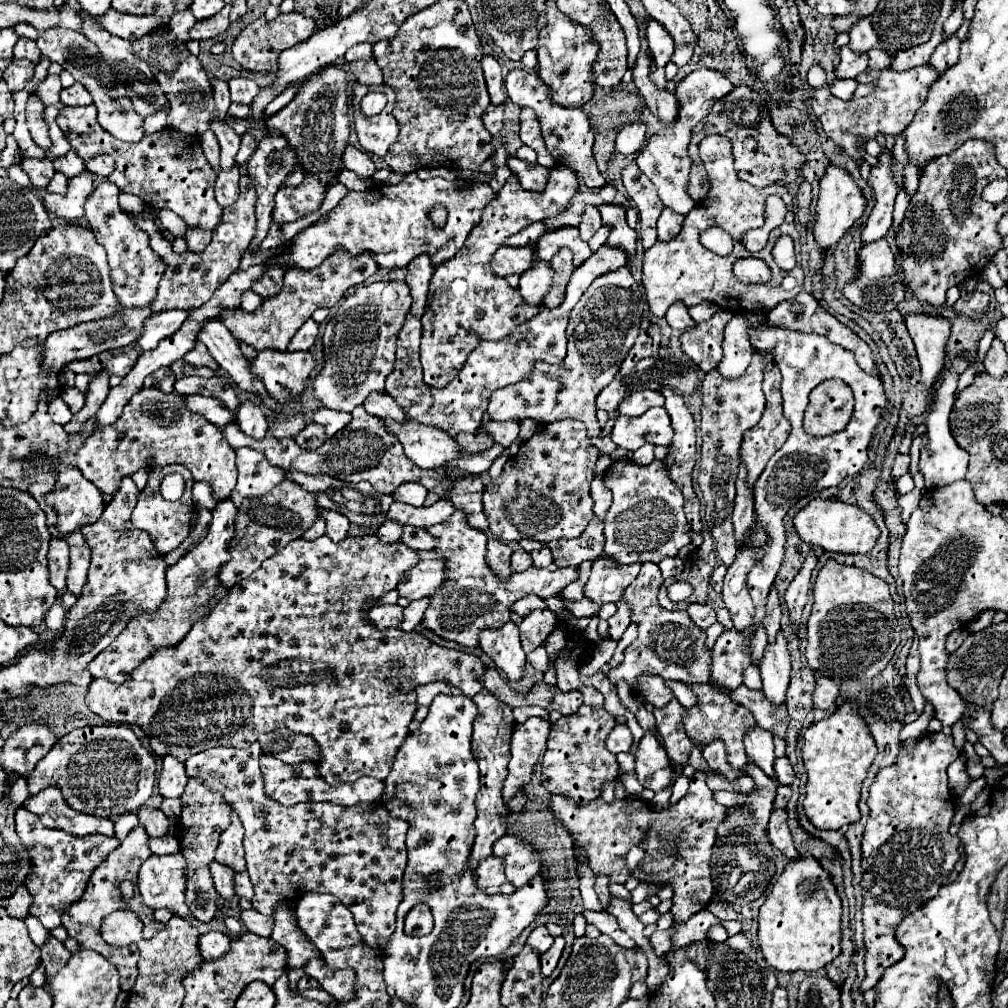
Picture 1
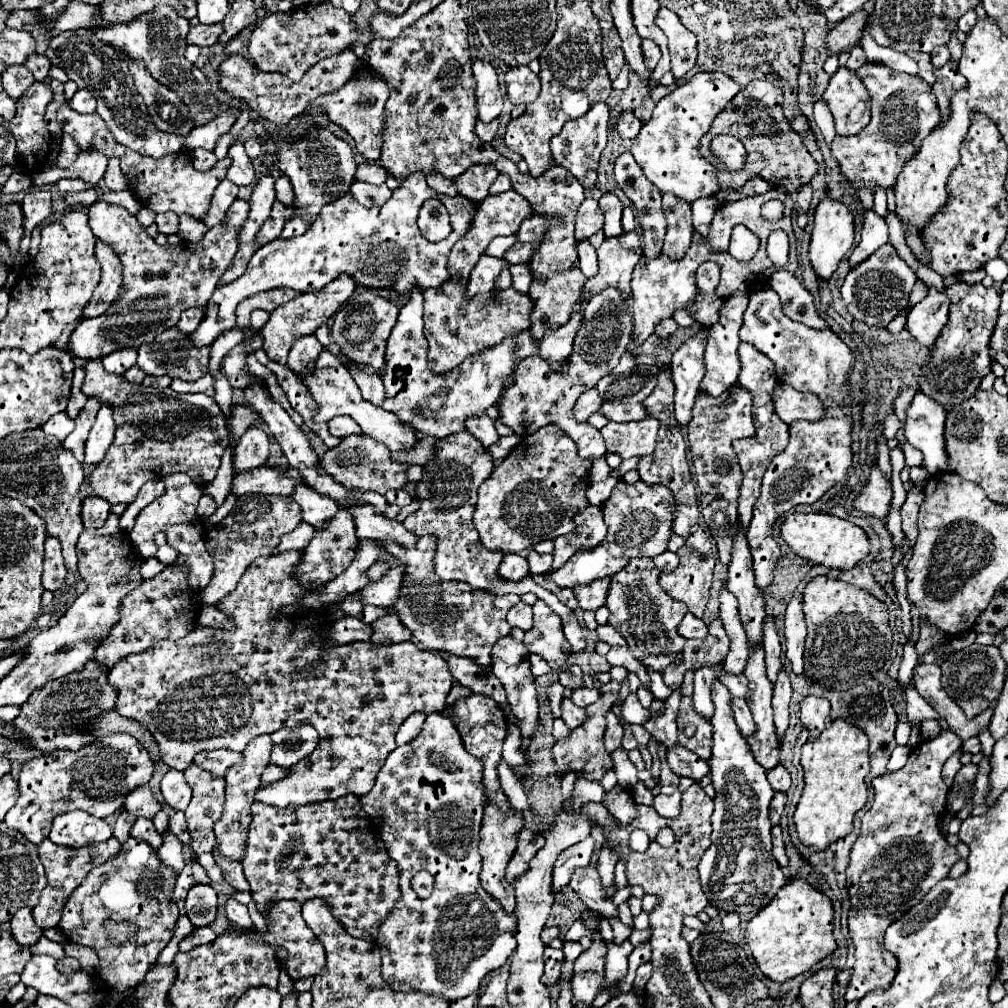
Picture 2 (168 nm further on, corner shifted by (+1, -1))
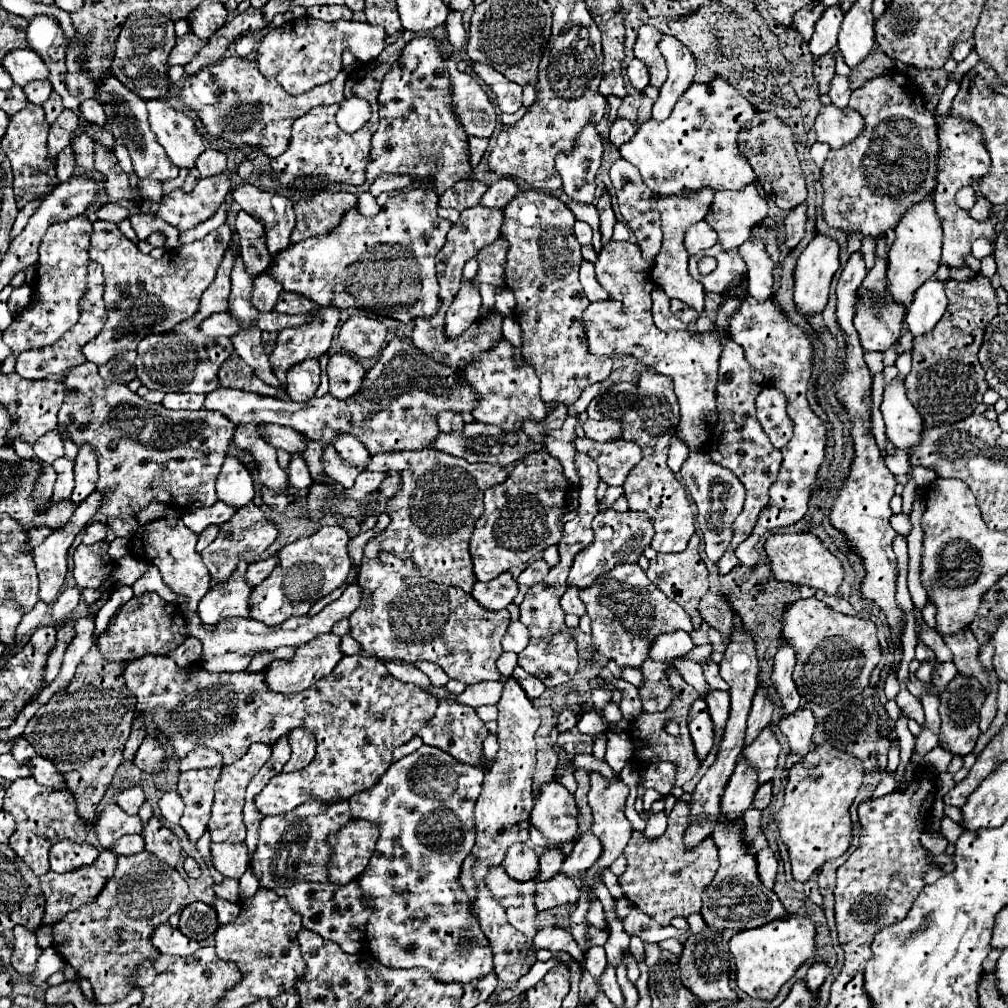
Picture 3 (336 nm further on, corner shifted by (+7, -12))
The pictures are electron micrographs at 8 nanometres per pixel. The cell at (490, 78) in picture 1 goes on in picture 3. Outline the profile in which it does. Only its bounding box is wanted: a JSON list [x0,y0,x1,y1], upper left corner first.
[447,59,495,137]

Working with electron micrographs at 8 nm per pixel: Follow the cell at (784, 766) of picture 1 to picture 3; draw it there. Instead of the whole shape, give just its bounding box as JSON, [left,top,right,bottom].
[753,781,771,809]

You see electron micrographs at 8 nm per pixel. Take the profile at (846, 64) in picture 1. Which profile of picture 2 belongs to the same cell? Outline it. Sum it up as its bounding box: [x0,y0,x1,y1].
[823,66,869,136]

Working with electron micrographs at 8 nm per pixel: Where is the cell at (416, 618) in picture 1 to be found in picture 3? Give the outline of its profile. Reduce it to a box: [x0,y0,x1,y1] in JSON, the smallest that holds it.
[339,635,361,655]

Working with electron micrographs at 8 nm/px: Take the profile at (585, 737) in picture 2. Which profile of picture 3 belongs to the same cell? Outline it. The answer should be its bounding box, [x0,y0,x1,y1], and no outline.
[591,687,611,709]

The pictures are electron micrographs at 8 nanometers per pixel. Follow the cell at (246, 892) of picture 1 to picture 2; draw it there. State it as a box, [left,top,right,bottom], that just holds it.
[217,858,249,892]

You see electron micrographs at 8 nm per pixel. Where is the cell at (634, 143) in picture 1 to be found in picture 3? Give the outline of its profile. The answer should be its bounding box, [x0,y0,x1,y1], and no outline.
[609,119,635,147]

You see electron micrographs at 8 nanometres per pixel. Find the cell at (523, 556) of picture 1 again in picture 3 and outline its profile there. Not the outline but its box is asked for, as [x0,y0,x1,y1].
[471,573,517,611]

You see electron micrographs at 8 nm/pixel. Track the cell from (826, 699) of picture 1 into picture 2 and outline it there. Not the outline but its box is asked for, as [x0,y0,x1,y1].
[799,696,829,736]

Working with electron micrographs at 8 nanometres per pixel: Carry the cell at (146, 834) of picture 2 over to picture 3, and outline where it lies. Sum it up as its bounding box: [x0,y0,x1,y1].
[111,835,145,857]

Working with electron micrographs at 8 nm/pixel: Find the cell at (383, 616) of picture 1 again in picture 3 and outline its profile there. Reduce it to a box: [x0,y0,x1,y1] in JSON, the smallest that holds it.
[265,633,343,695]

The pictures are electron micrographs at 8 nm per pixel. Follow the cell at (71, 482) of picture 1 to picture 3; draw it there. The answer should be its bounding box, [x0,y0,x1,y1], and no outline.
[83,523,107,545]

